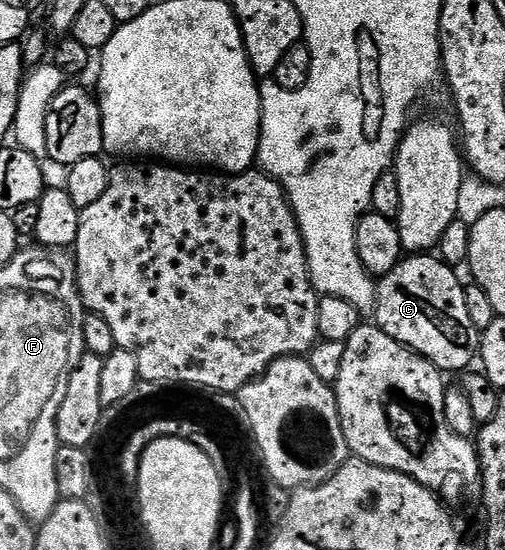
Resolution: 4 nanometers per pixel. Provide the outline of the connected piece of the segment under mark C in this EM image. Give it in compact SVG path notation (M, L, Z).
M412 253L401 259L399 265L389 275L383 276L376 289L375 326L381 327L402 346L417 351L422 357L429 359L444 373L464 373L471 368L468 367L471 363L477 362L482 334L474 325L474 321L470 321L470 309L466 305L466 287L465 284L460 284L456 274L453 268L435 254Z

